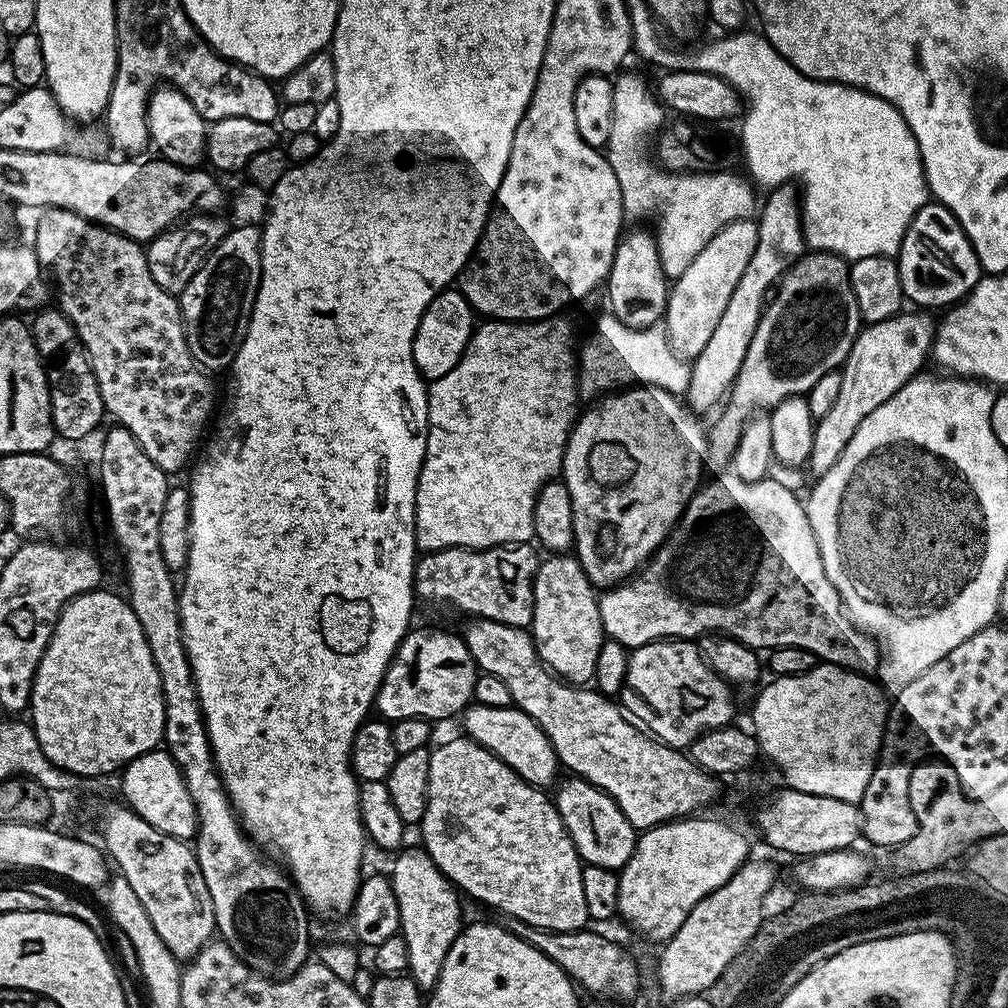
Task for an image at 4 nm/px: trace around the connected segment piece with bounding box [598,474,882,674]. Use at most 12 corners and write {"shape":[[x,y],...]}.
{"shape":[[720,474],[599,593],[625,649],[723,634],[872,674],[780,480]]}

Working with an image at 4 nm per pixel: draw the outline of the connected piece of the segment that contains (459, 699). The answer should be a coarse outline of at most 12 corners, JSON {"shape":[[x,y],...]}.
{"shape":[[413,627],[376,695],[383,719],[459,717],[478,669],[463,639]]}

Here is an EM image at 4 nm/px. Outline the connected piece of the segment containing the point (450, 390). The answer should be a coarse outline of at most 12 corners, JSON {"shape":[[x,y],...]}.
{"shape":[[485,319],[428,389],[416,546],[534,536],[572,324]]}

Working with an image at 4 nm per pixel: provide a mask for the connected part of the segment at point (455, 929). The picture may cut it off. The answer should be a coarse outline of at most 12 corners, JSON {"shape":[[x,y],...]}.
{"shape":[[423,847],[390,879],[408,972],[438,982],[462,931],[461,897]]}

